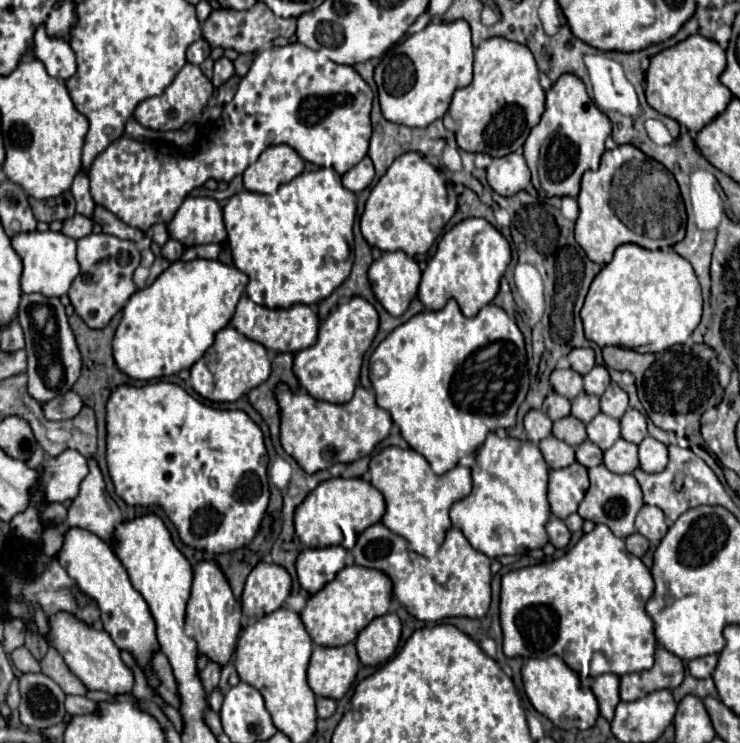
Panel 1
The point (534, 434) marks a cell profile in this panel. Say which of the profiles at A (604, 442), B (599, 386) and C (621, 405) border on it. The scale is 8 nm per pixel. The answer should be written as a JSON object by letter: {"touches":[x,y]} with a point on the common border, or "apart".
{"A":"apart","B":"apart","C":"apart"}

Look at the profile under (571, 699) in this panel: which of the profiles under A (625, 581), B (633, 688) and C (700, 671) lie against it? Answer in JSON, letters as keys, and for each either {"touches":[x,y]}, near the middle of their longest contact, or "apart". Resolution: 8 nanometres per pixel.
{"A":{"touches":[561,659]},"B":"apart","C":"apart"}

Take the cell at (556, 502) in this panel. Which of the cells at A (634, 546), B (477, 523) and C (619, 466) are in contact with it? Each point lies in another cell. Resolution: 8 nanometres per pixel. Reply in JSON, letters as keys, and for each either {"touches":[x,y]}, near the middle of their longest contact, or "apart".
{"A":"apart","B":{"touches":[546,492]},"C":"apart"}

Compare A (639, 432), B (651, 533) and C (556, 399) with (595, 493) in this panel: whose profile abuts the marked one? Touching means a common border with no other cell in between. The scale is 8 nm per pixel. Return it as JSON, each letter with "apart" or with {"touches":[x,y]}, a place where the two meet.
{"A":"apart","B":{"touches":[635,518]},"C":"apart"}

